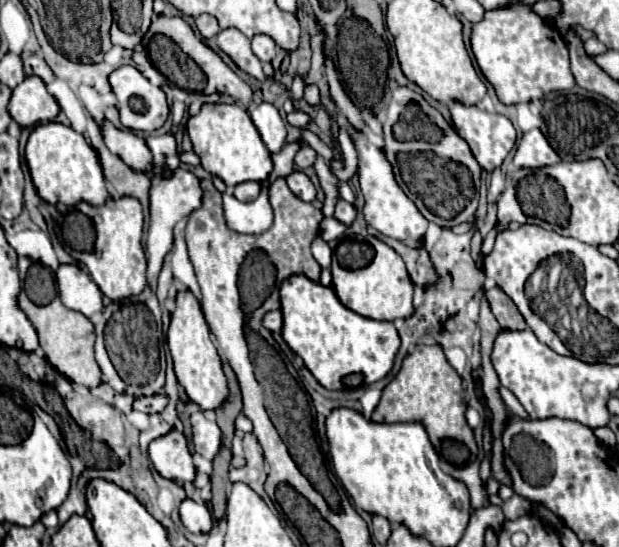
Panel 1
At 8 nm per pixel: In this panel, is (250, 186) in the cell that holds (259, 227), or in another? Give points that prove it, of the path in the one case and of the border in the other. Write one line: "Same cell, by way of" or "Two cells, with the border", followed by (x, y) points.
Two cells, with the border (232, 191), (232, 194), (235, 195), (235, 197), (239, 201), (251, 202), (255, 201), (255, 199), (259, 197), (262, 188)

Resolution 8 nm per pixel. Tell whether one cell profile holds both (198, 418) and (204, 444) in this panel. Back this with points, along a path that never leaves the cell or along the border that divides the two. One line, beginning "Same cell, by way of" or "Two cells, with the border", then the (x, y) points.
Same cell, by way of (203, 430)

